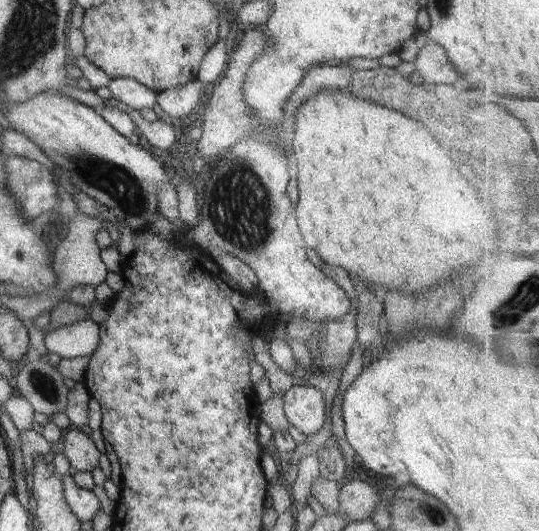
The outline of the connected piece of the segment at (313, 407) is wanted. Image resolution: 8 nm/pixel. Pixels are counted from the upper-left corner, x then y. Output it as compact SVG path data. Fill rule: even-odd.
M291 386L283 393L285 418L305 435L316 433L324 421L322 392L314 386Z

